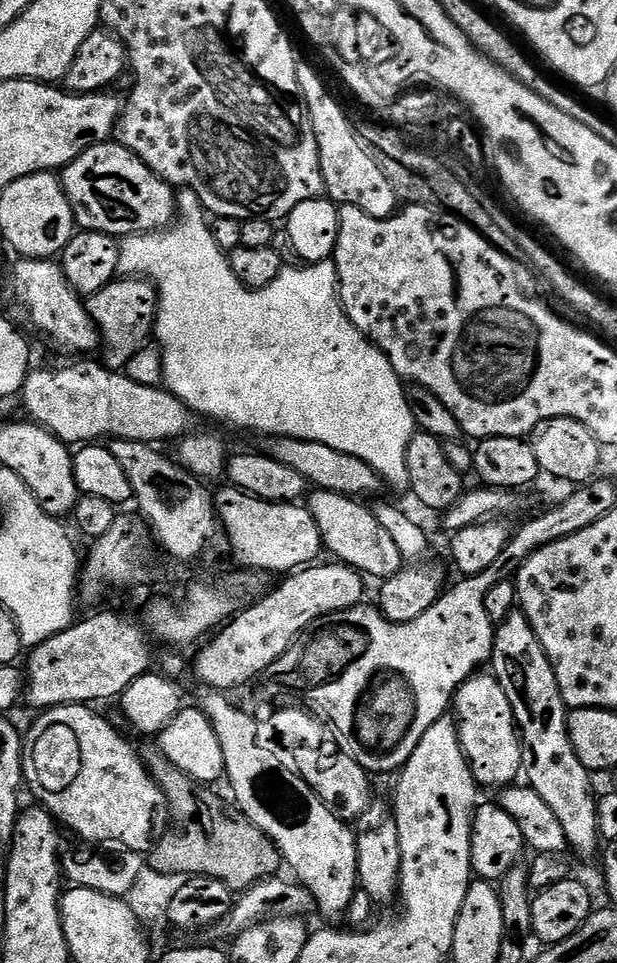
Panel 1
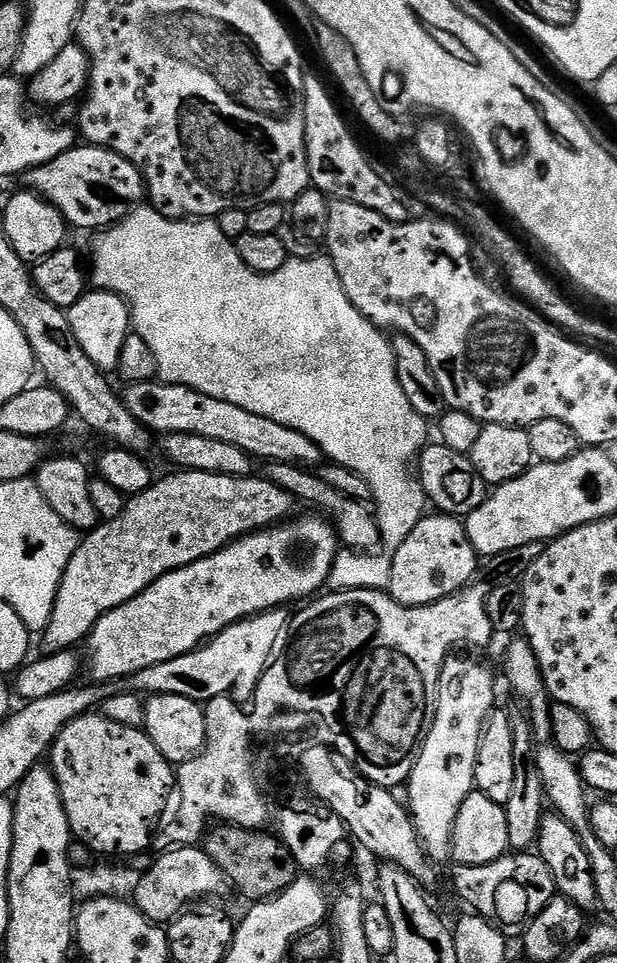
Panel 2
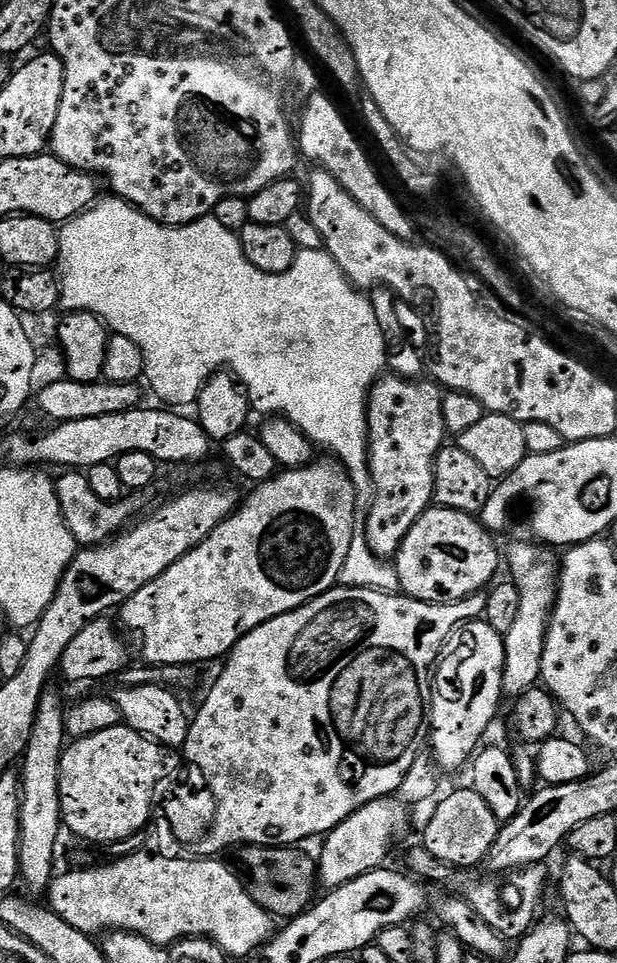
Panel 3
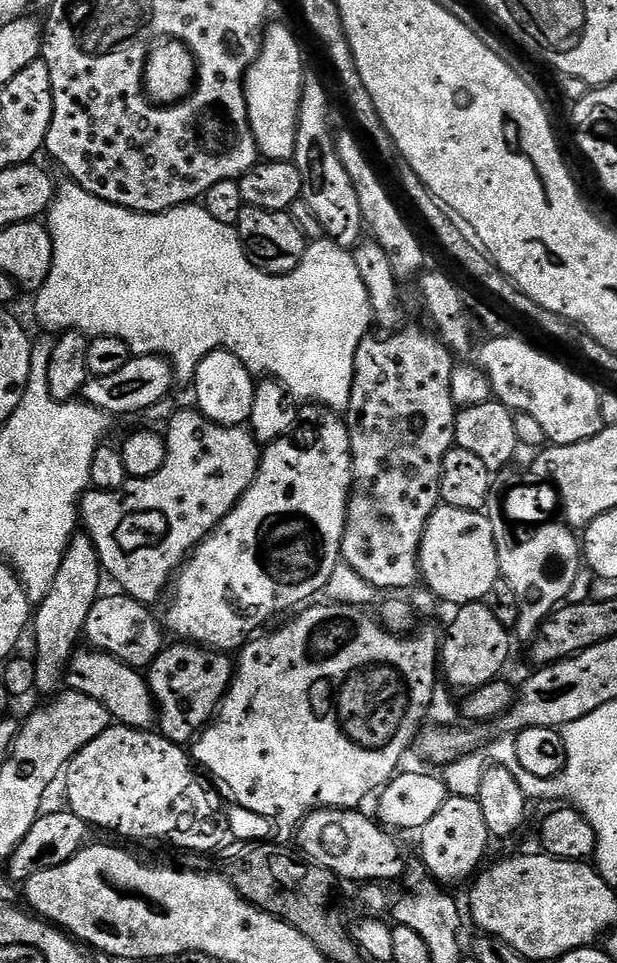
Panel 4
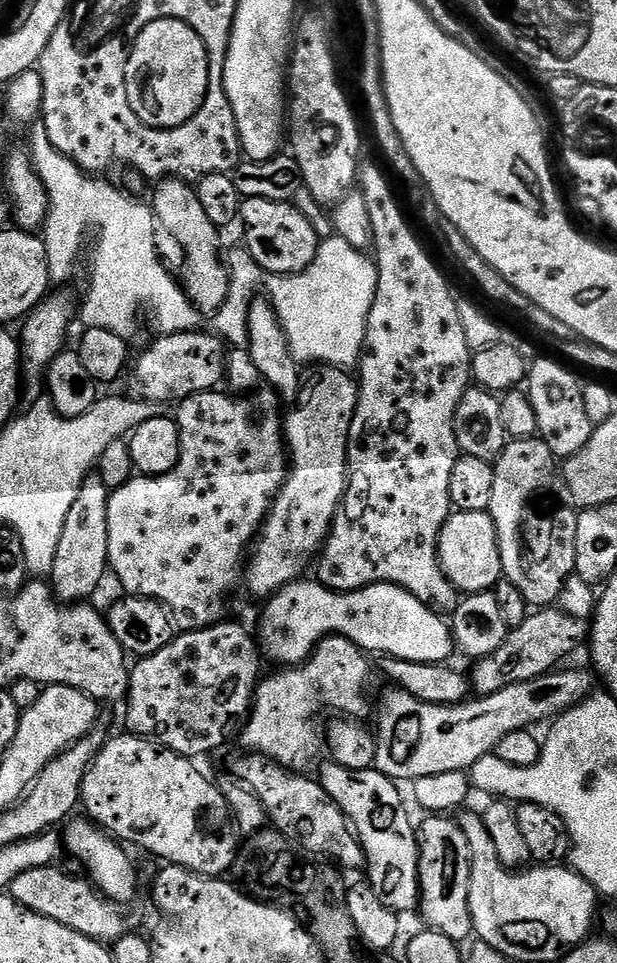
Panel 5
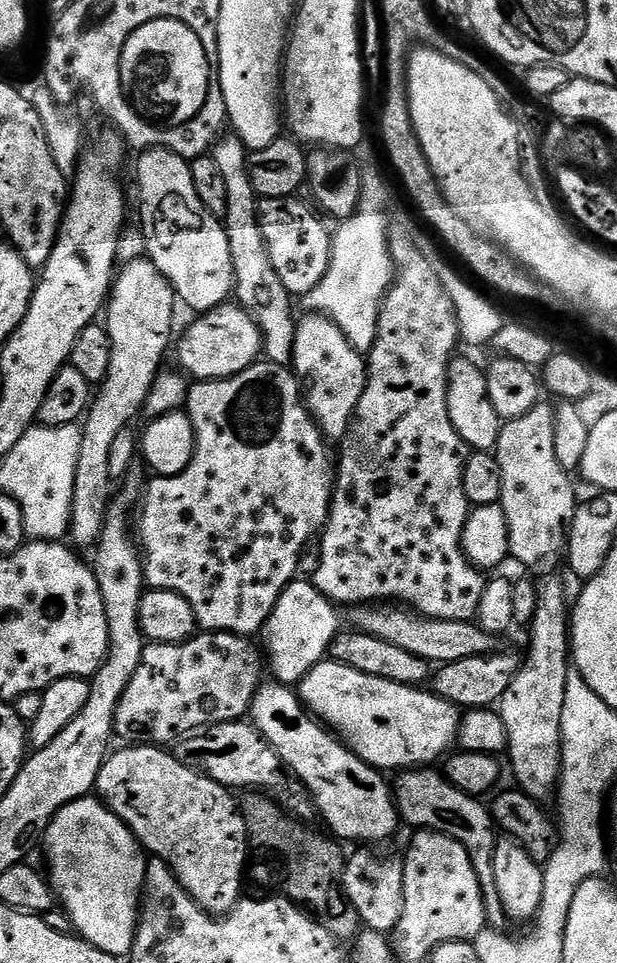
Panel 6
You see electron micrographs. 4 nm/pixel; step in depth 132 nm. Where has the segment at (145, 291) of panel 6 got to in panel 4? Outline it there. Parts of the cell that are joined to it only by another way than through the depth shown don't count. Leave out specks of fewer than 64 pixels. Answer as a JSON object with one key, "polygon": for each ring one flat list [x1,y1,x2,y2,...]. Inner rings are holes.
{"polygon":[[87,534,73,536,62,558,58,578,54,578,54,586,50,586,46,598,39,601,30,625,31,635,36,635,34,682,36,692,44,695,44,698,55,697,65,687,68,663,78,651,79,644,76,643,81,643,86,617,94,602,102,595,100,576,102,577,102,569,94,542]]}

